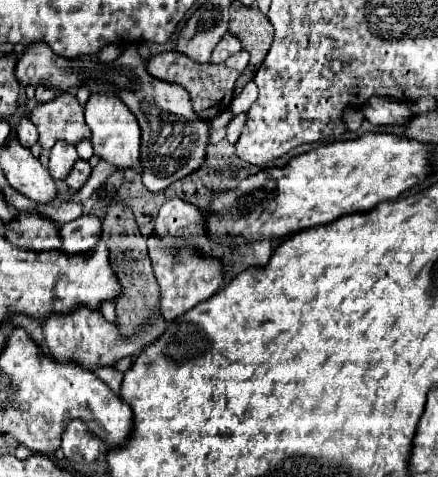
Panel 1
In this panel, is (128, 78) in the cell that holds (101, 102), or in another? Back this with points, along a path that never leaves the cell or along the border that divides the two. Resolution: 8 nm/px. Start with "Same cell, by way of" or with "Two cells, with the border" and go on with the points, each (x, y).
Two cells, with the border (90, 94), (105, 92), (119, 96), (121, 101), (125, 102), (125, 105), (137, 118), (141, 130), (139, 170)

